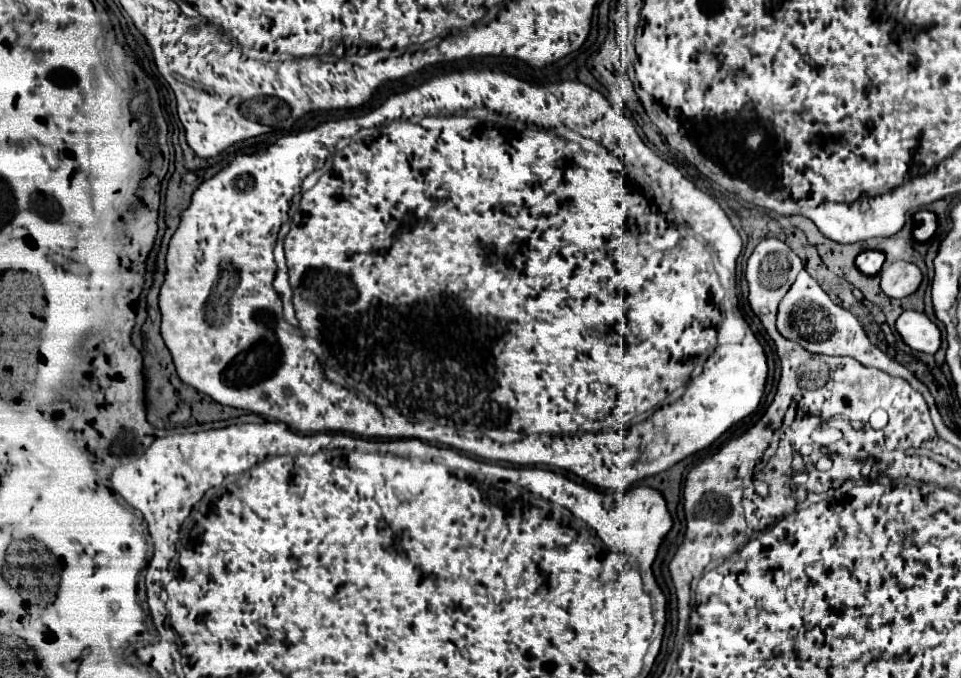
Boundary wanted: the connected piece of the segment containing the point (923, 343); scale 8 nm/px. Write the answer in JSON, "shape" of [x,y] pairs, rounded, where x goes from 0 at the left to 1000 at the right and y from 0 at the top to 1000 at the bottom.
{"shape":[[[941,457],[932,472],[932,487],[949,516],[972,522],[978,513],[978,487],[961,460]]]}

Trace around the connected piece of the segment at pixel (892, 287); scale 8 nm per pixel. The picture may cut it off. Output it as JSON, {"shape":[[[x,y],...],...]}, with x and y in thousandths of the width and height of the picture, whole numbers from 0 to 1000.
{"shape":[[[928,386],[918,395],[916,410],[920,434],[924,434],[926,440],[941,440],[953,431],[959,416],[959,401],[949,386]]]}

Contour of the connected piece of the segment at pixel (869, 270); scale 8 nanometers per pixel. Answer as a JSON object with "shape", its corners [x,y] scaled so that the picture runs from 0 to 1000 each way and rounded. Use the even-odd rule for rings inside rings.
{"shape":[[[903,369],[903,372],[893,375],[893,381],[891,381],[891,395],[897,404],[903,404],[903,407],[912,407],[916,401],[918,389],[920,389],[920,375],[918,372]]]}

